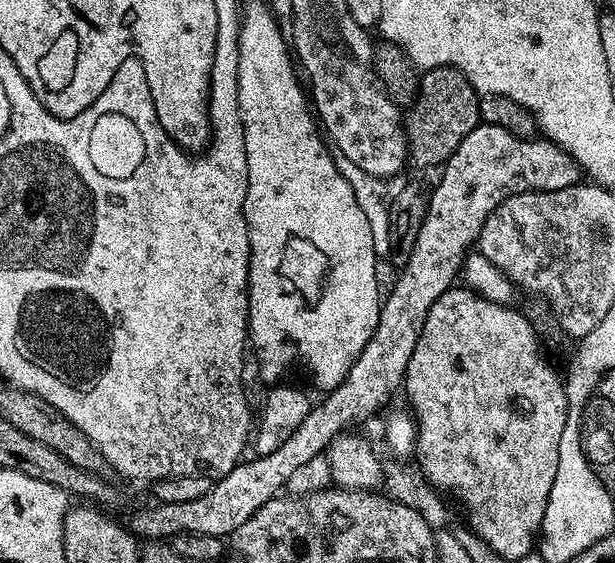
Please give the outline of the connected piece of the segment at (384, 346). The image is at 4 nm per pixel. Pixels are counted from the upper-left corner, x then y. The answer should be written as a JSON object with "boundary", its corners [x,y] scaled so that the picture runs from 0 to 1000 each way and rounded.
{"boundary":[[[777,218],[753,254],[746,254],[715,307],[711,330],[702,330],[694,382],[667,458],[649,478],[639,515],[624,522],[616,574],[597,616],[590,616],[571,659],[564,659],[558,680],[533,693],[524,703],[528,707],[504,725],[499,744],[486,751],[480,773],[473,773],[454,801],[441,801],[441,808],[426,812],[413,810],[411,819],[393,817],[369,845],[358,849],[337,879],[324,879],[324,886],[265,890],[250,895],[250,904],[220,906],[207,924],[211,947],[229,957],[280,957],[299,947],[350,950],[366,957],[382,943],[382,936],[395,936],[395,929],[402,929],[402,922],[408,922],[428,893],[465,867],[473,844],[493,822],[517,817],[543,778],[597,746],[600,726],[607,734],[616,732],[620,719],[637,709],[639,696],[654,689],[668,623],[675,623],[688,574],[694,574],[694,552],[701,552],[707,531],[738,504],[759,451],[771,440],[792,382],[798,382],[811,361],[846,343],[915,339],[940,327],[948,314],[935,282],[928,282],[928,275],[922,275],[922,268],[901,250],[846,250],[831,240],[831,233],[818,233],[818,226],[787,218]]]}

